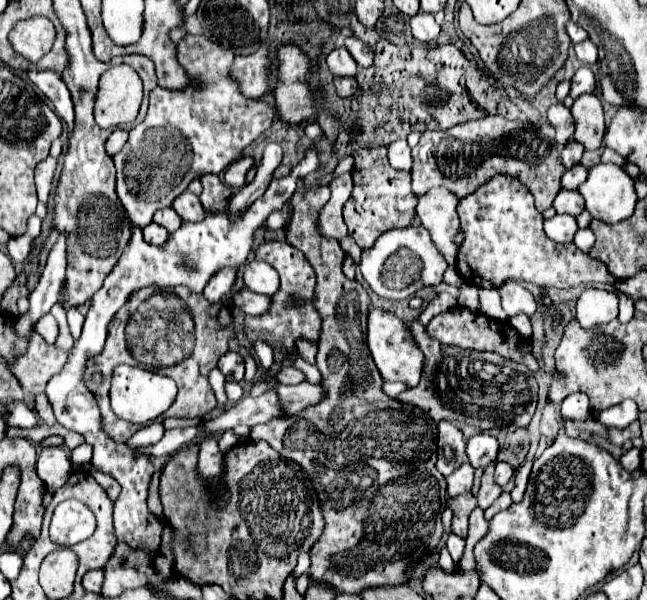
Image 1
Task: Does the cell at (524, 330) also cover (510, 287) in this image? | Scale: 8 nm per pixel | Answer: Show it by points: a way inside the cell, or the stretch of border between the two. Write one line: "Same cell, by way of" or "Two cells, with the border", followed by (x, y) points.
Two cells, with the border (508, 318), (512, 318), (514, 315), (522, 313), (526, 314), (529, 317)

